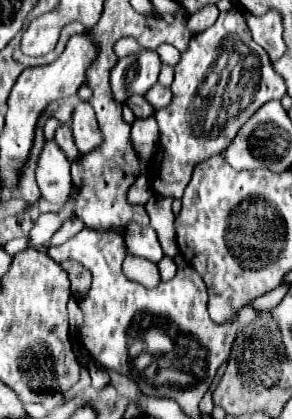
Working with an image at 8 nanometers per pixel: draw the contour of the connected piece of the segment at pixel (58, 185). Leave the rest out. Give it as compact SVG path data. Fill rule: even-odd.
M47 141L37 159L37 169L35 169L37 185L45 201L61 207L65 204L73 187L69 169L71 163L67 161L59 145L55 141Z

